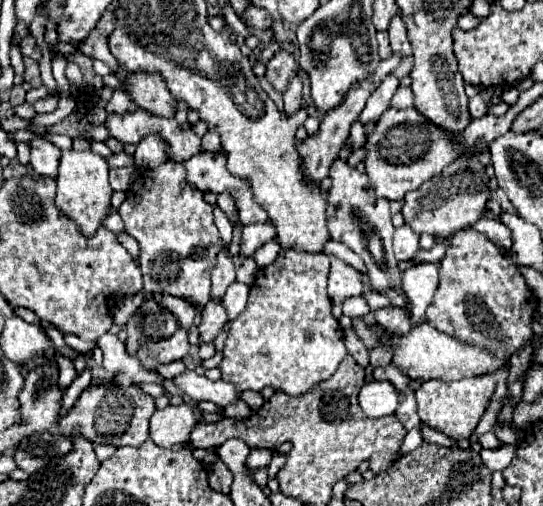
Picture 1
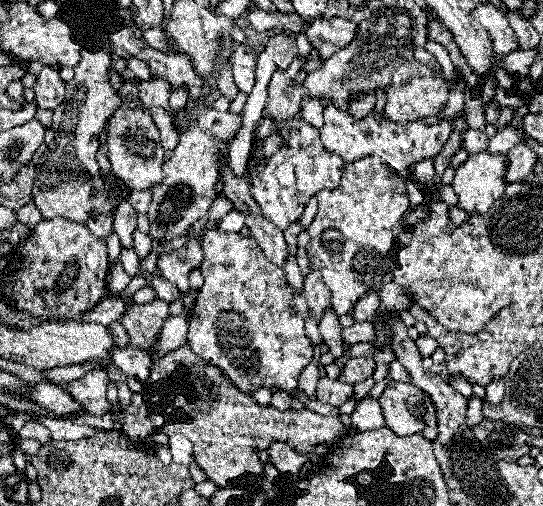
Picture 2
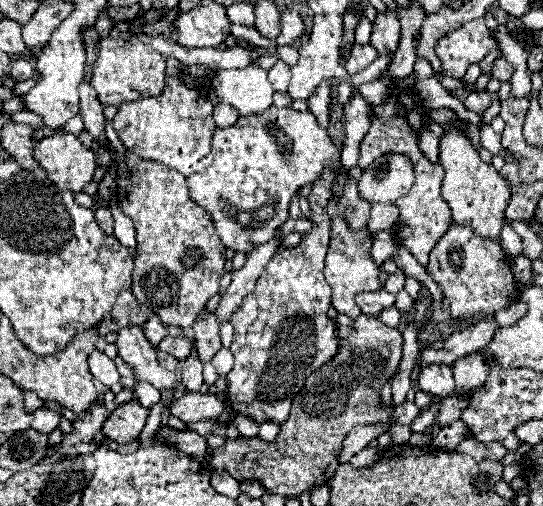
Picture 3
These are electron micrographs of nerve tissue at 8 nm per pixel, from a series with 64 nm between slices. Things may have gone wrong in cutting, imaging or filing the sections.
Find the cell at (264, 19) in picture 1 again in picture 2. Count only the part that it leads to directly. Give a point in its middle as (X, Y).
(326, 36)

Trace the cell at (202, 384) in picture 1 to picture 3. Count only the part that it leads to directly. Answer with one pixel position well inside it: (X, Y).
(132, 345)

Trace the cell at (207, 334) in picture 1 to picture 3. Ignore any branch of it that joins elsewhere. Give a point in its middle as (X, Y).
(192, 370)

